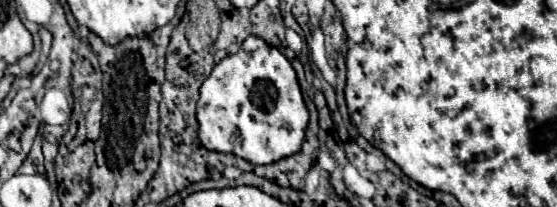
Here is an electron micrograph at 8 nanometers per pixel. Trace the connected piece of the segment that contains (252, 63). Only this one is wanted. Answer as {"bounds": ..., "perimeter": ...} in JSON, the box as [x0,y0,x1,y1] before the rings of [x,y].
{"bounds":[196,36,308,164],"perimeter":[[[248,36],[236,54],[226,56],[214,66],[212,74],[200,88],[200,100],[196,104],[198,140],[206,150],[236,154],[250,164],[270,164],[300,152],[304,132],[308,124],[308,110],[302,100],[302,92],[296,80],[296,72],[286,56],[256,36]]]}

